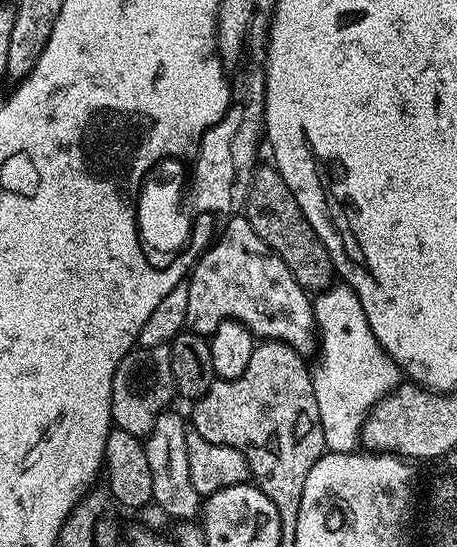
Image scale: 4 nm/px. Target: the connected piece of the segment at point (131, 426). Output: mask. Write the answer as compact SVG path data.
M168 345L136 347L118 363L112 384L112 424L122 431L141 439L148 436L154 423L169 408L177 396L174 371L170 367Z

